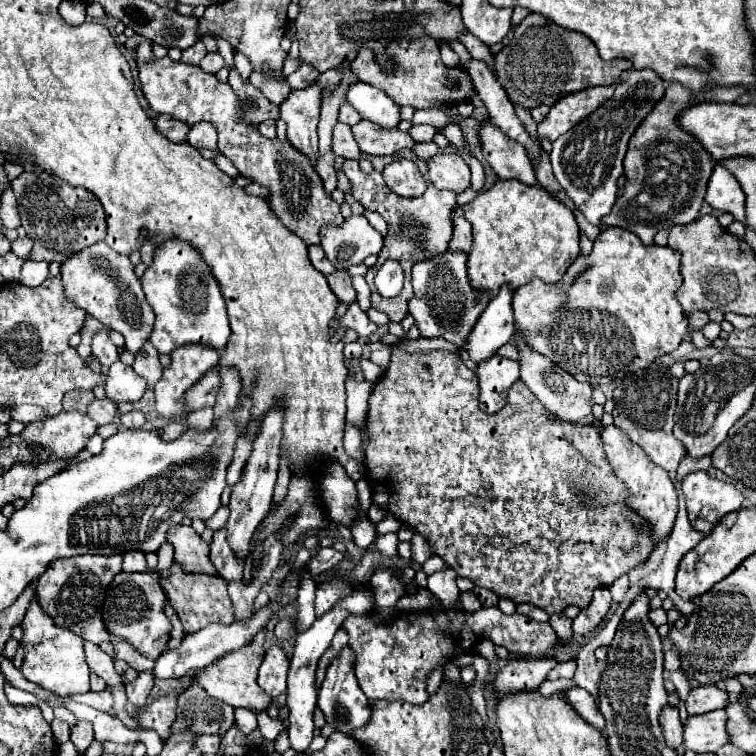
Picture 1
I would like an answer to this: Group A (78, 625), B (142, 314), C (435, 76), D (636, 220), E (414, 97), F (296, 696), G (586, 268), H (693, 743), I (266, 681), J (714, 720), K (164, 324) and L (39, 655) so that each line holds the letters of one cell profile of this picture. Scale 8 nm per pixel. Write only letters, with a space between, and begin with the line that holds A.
A
B
C E
D
F
G
H J
I
K
L

